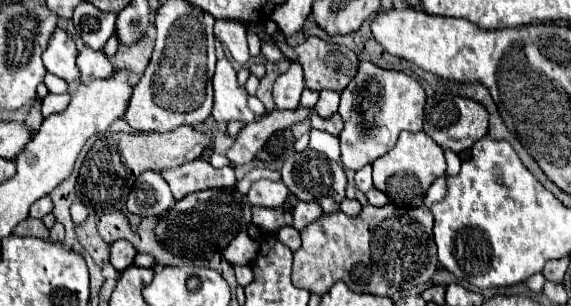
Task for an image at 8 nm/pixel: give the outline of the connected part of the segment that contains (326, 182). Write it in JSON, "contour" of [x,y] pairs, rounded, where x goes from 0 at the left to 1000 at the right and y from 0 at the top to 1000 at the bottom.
{"contour":[[[538,484],[534,497],[517,497],[510,516],[499,523],[492,549],[492,575],[499,608],[527,654],[527,660],[555,660],[566,680],[566,699],[583,699],[594,686],[597,660],[604,654],[604,608],[608,575],[594,529],[569,516],[566,503]]]}

